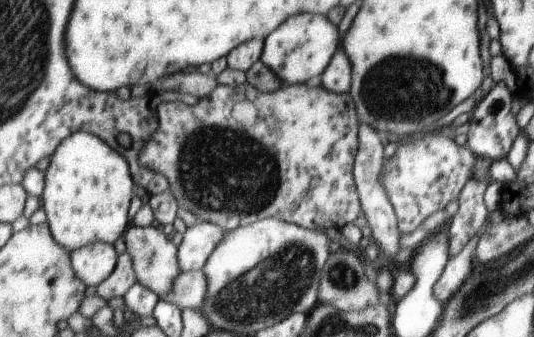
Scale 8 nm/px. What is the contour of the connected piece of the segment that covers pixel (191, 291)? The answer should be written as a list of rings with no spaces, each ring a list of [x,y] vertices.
[[[185,271],[174,281],[172,293],[159,295],[159,301],[168,301],[184,309],[202,310],[206,303],[206,273],[204,271]]]

